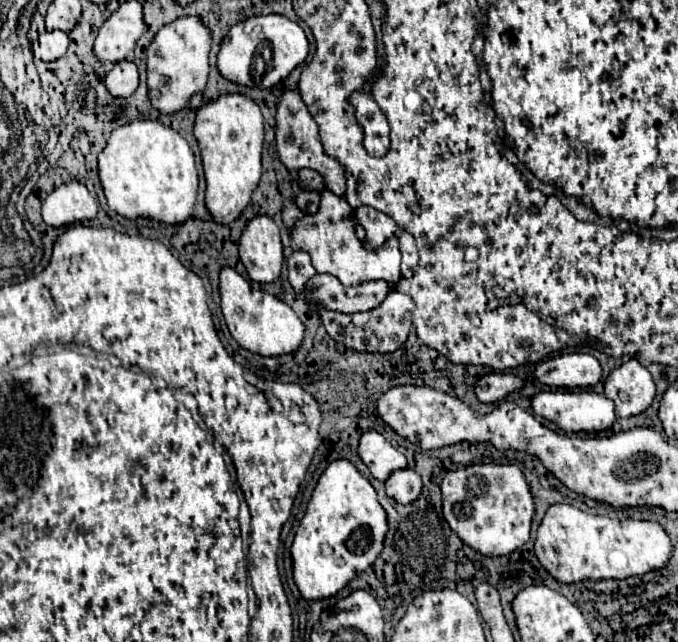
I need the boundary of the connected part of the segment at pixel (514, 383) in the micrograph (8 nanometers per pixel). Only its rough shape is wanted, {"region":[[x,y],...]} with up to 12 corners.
{"region":[[492,372],[476,382],[480,402],[494,404],[524,386],[514,374]]}

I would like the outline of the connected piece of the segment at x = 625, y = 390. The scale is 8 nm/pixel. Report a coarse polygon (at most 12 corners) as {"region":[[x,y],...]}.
{"region":[[636,358],[610,372],[604,394],[630,418],[652,404],[656,386]]}

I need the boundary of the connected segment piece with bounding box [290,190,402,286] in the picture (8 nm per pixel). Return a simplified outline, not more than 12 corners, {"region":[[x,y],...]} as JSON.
{"region":[[324,190],[320,214],[290,236],[320,274],[344,286],[400,276],[398,238],[368,252],[344,198]]}

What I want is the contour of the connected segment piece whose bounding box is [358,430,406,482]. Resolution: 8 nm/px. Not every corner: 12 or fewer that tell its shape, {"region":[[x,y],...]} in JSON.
{"region":[[366,430],[358,454],[376,480],[406,468],[382,434]]}

